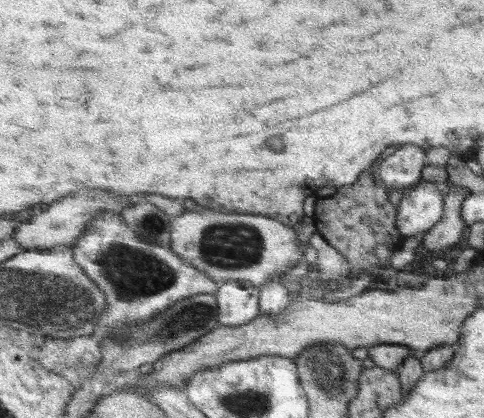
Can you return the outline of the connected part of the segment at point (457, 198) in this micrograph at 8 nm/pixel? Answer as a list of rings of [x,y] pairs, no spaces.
[[[460,191],[446,192],[444,200],[444,215],[440,222],[425,233],[421,242],[424,250],[444,250],[458,243],[466,229],[465,221],[461,217],[461,206],[468,195]]]

